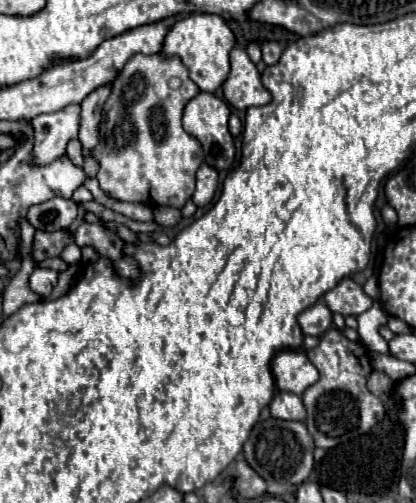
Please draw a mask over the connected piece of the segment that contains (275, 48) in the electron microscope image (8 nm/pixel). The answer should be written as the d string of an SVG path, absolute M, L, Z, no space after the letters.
M264 42L264 44L262 44L262 60L264 60L268 66L276 64L276 62L280 60L280 56L282 56L282 48L280 48L278 42Z

